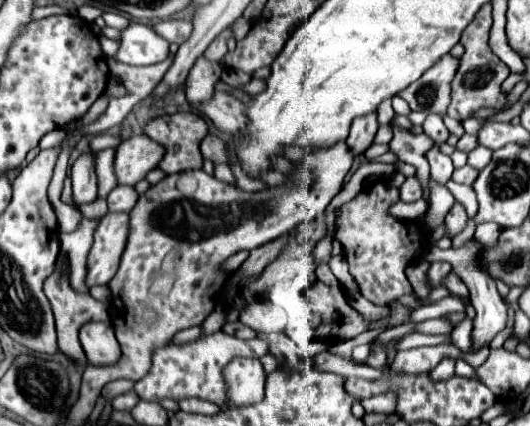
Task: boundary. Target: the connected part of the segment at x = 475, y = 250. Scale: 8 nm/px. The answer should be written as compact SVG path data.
M471 239L465 247L461 249L447 249L442 250L436 246L431 246L425 252L425 259L429 263L433 261L449 261L453 265L453 271L465 281L465 285L469 287L469 299L471 299L471 305L475 307L477 315L473 319L473 351L479 351L483 347L489 347L489 343L493 341L493 337L505 327L505 321L507 321L507 307L501 299L501 295L497 293L497 287L495 287L495 281L489 277L489 273L479 265L479 253L481 253L481 247L475 239Z

